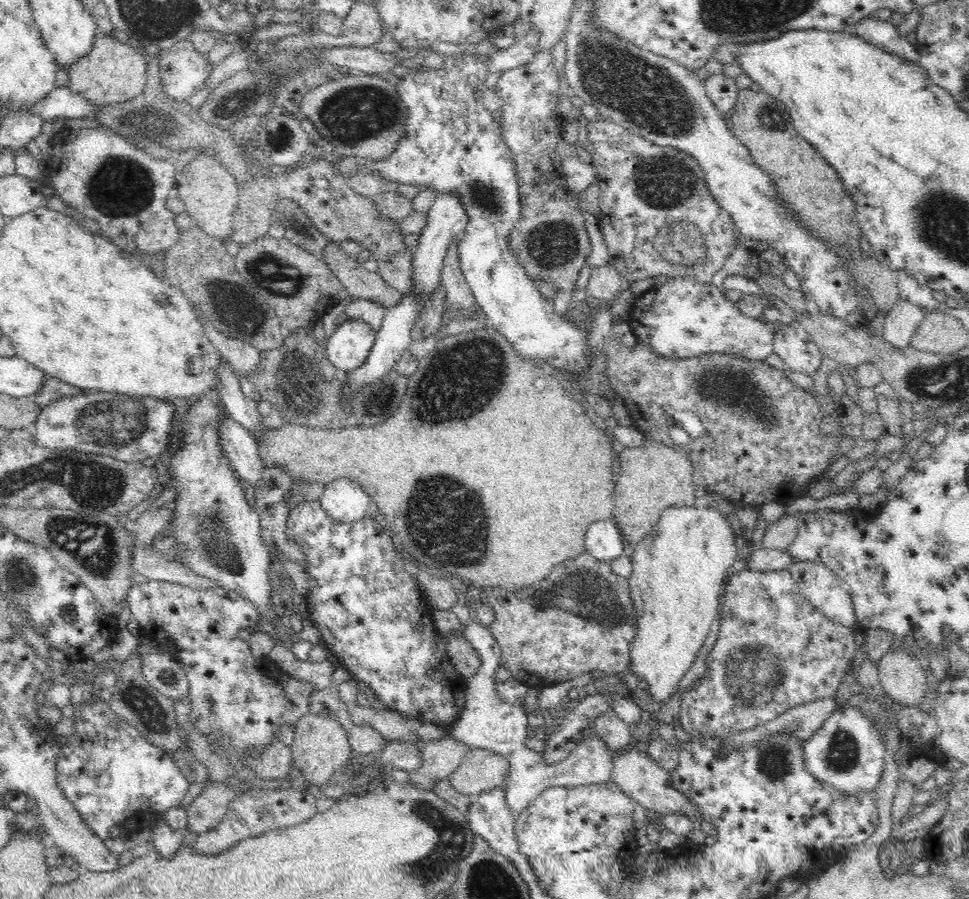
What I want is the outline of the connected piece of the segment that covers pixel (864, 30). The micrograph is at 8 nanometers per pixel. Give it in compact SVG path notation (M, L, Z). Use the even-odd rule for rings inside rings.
M874 16L861 19L850 29L856 36L884 51L898 55L909 62L919 60L918 49L900 33L890 20L880 20Z

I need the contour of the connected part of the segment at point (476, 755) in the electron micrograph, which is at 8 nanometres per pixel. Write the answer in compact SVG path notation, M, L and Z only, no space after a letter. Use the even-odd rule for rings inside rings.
M472 748L447 779L456 791L477 797L490 789L501 788L508 773L509 760L503 754Z

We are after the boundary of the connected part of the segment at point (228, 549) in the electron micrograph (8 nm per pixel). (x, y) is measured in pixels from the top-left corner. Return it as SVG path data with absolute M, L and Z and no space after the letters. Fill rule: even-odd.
M212 386L209 391L195 398L186 412L186 418L182 422L183 436L180 450L176 454L169 455L171 459L167 460L170 484L172 484L169 487L177 492L176 507L172 509L172 516L166 526L167 532L169 534L173 532L173 537L179 544L177 548L179 557L175 558L176 561L192 569L198 576L215 580L220 587L244 596L260 611L262 619L269 620L275 625L278 615L270 601L272 586L268 575L271 563L269 551L260 535L260 515L248 503L240 481L236 478L237 473L223 452L219 430L224 418L228 417L224 410L224 405L220 403L220 391L218 387Z

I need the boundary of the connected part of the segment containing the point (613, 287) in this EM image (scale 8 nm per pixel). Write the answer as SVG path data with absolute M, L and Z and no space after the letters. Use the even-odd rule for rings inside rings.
M609 262L591 268L589 283L584 291L587 295L603 300L608 304L624 290L625 286L624 278L618 273L616 267Z

